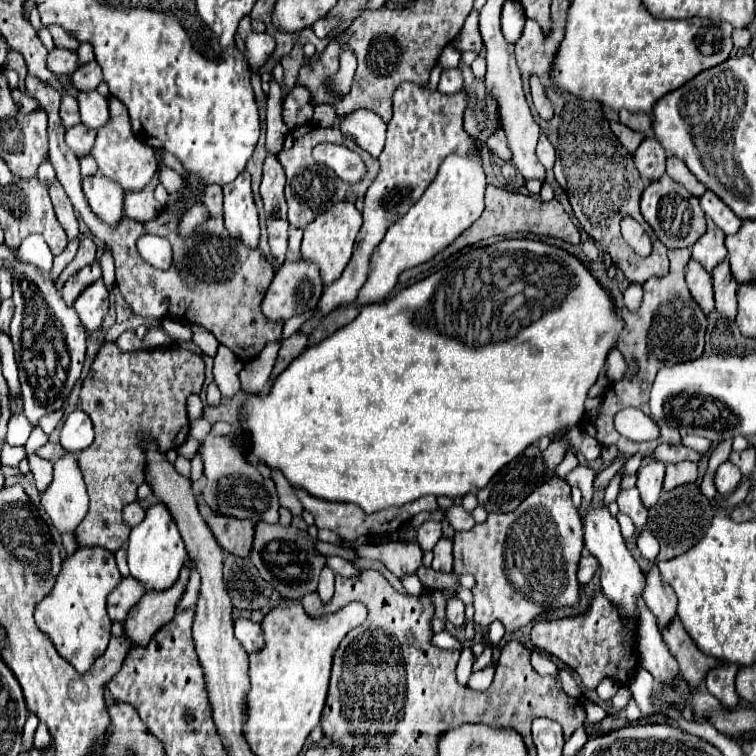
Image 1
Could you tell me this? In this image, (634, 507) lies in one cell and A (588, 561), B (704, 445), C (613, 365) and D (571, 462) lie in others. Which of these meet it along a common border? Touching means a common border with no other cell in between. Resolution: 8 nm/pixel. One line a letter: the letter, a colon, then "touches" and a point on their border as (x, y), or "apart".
A: apart
B: apart
C: apart
D: apart

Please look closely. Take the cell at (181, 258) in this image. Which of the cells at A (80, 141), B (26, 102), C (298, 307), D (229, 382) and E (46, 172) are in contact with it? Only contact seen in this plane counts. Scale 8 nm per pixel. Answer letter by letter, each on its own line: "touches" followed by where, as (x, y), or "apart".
A: touches (68, 145)
B: touches (33, 98)
C: touches (263, 298)
D: touches (232, 352)
E: touches (53, 169)

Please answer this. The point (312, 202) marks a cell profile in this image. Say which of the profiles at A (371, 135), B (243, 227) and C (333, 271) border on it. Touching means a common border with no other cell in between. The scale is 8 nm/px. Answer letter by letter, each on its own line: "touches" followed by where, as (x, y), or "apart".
A: touches (342, 132)
B: apart
C: touches (324, 212)

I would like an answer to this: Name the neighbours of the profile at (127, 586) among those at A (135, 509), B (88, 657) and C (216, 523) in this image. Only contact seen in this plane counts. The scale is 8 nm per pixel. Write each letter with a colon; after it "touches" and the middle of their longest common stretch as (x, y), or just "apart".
A: apart
B: touches (106, 601)
C: apart

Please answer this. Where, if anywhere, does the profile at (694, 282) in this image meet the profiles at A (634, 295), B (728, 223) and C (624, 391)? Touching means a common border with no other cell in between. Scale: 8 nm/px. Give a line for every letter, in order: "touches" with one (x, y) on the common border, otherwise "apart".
A: apart
B: apart
C: touches (690, 291)

